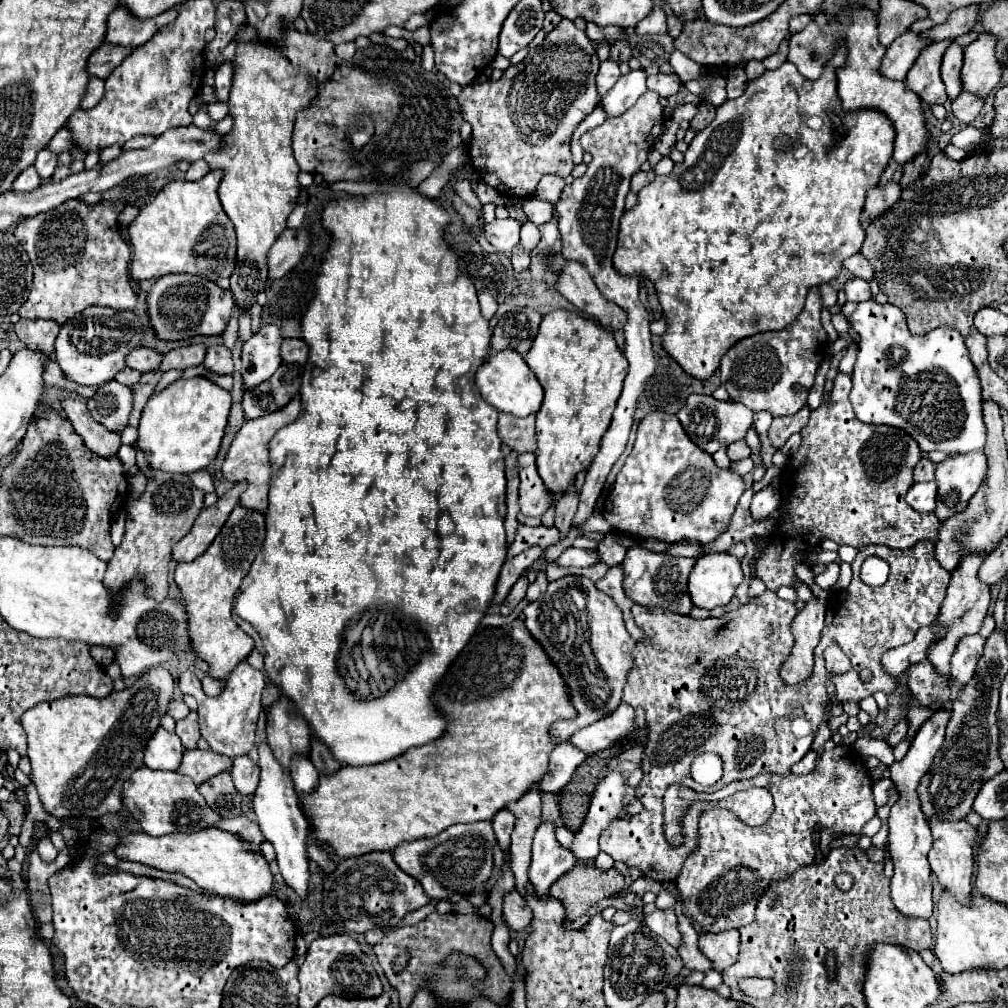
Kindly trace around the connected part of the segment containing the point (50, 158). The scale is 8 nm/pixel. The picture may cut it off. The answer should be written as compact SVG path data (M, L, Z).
M43 149L43 151L37 153L35 169L39 171L39 175L41 175L43 181L51 179L55 167L57 167L57 153L53 153L53 151L49 151L49 149Z

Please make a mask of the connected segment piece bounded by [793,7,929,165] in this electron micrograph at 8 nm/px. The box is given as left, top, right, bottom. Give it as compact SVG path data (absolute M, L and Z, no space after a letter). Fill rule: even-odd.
M849 7L835 15L833 21L829 21L825 27L815 25L811 21L803 31L799 31L795 37L795 67L803 77L811 77L811 65L819 65L821 69L825 63L833 57L837 45L843 41L847 47L847 61L843 67L837 69L837 95L841 99L843 111L861 111L861 109L873 109L881 111L891 119L895 129L893 139L893 159L903 165L909 159L913 159L917 153L927 149L929 133L925 115L921 109L921 99L913 91L905 91L905 81L891 81L879 75L879 65L885 55L885 47L881 47L877 39L877 17L867 7Z

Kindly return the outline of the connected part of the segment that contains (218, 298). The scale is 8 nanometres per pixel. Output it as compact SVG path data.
M163 275L147 293L147 315L161 341L187 341L195 335L223 335L233 313L233 295L195 275Z

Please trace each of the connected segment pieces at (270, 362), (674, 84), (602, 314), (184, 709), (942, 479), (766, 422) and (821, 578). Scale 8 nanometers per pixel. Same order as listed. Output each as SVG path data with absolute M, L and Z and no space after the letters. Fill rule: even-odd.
M261 327L251 339L243 345L243 389L253 391L257 389L265 379L269 379L277 367L281 365L279 347L283 343L283 337L277 327Z
M657 73L647 77L647 89L655 91L659 97L671 97L679 91L681 81L677 75L665 75L665 73Z
M569 261L565 265L565 271L561 271L561 281L557 281L557 291L603 327L625 327L625 311L597 291L593 279L585 267L581 267L581 263Z
M175 699L175 701L169 703L169 715L171 715L175 721L185 719L185 717L189 715L189 707L187 707L181 699Z
M983 451L965 455L951 455L937 463L937 509L939 519L951 517L955 511L963 511L981 485L987 471L987 457Z
M759 411L759 413L755 413L755 419L753 419L753 423L755 423L755 429L757 429L757 433L759 435L767 435L767 429L769 429L769 425L771 425L771 413L767 413L767 411Z
M837 563L827 565L827 569L821 575L815 575L815 583L821 589L831 589L837 583L837 579L839 579L839 565Z

